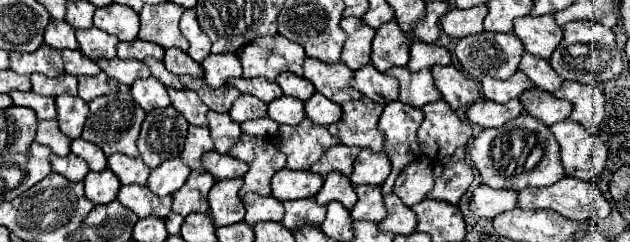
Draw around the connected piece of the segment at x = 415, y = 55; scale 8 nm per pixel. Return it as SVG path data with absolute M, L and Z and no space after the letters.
M414 41L410 45L410 61L406 67L416 73L424 67L434 67L434 65L450 65L448 49L440 45L428 45L428 43Z

